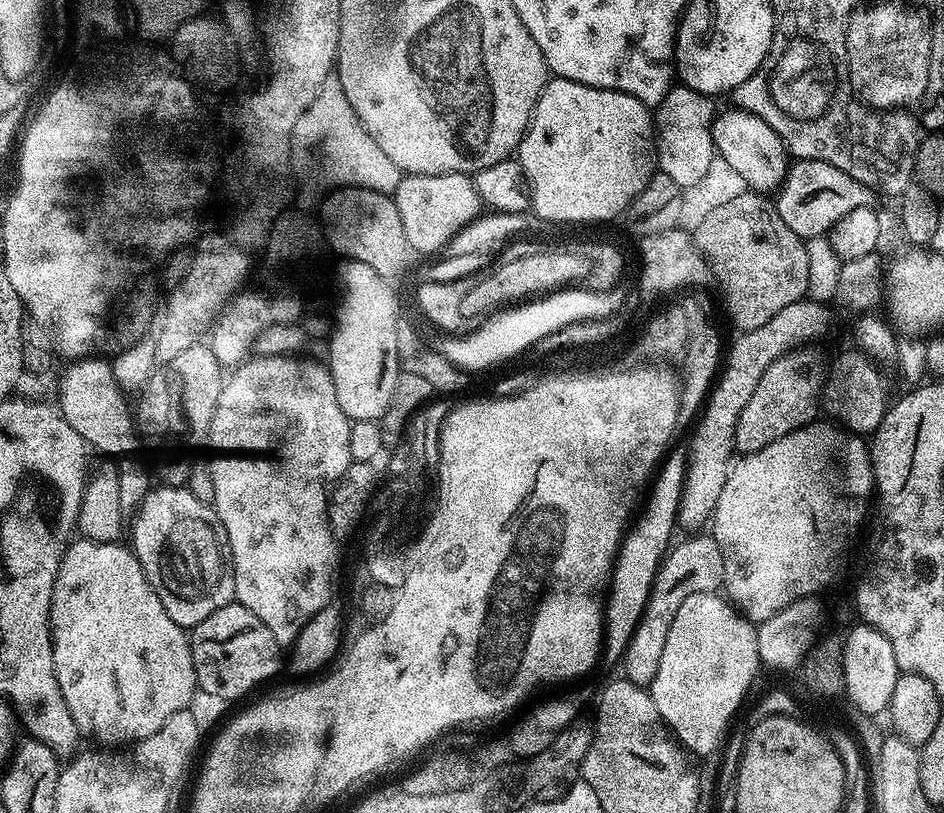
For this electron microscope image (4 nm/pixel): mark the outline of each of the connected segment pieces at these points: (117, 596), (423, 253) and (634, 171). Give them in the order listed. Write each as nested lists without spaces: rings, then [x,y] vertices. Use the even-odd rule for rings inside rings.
[[[76,538],[76,541],[68,549],[65,547],[60,558],[60,569],[54,582],[50,614],[48,615],[48,627],[52,635],[54,674],[58,678],[62,698],[66,698],[66,706],[70,706],[70,714],[78,726],[81,737],[88,739],[89,736],[90,739],[97,740],[100,743],[97,745],[100,746],[131,746],[137,740],[150,738],[150,734],[157,732],[171,716],[185,711],[191,705],[188,703],[191,702],[192,695],[197,695],[198,692],[196,675],[194,674],[194,662],[192,661],[192,645],[185,629],[176,624],[174,618],[170,618],[170,614],[166,614],[166,606],[162,606],[158,594],[150,586],[142,566],[136,561],[135,552],[132,551],[131,547],[124,545],[123,548],[122,545],[123,543],[120,542],[96,544],[93,540]],[[144,592],[148,592],[148,596],[152,596],[152,684],[136,684],[136,680],[132,680],[132,676],[136,676],[136,668],[132,668],[132,664],[140,664],[140,660],[136,660],[136,616],[144,616],[144,612],[136,612],[136,608],[144,608]]]
[[[418,180],[403,185],[398,211],[408,251],[425,262],[451,256],[453,241],[486,215],[479,187],[470,180]]]
[[[556,82],[545,92],[535,112],[532,113],[532,120],[528,123],[528,133],[524,136],[524,142],[520,145],[518,163],[522,166],[524,176],[528,180],[529,189],[534,197],[535,203],[552,220],[612,220],[615,221],[634,202],[634,194],[646,186],[646,178],[657,171],[656,162],[656,139],[652,129],[651,119],[633,104],[625,100],[619,100],[617,96],[607,96],[601,92],[595,92],[589,88],[580,88],[576,84],[565,84]]]

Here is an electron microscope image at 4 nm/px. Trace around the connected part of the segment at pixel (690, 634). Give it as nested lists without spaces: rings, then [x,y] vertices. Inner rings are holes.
[[[708,598],[688,600],[678,610],[674,610],[674,622],[666,634],[662,654],[658,658],[658,674],[654,687],[656,709],[666,718],[670,730],[682,742],[692,748],[708,750],[716,740],[720,727],[732,716],[732,711],[740,704],[740,699],[752,688],[758,673],[757,637],[744,628],[719,603],[711,604]]]

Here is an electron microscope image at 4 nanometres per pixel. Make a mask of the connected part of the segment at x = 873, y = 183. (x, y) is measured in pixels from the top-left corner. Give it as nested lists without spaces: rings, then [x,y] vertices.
[[[819,158],[801,159],[792,169],[788,187],[784,189],[784,220],[790,227],[797,228],[794,229],[797,233],[808,234],[836,208],[855,208],[870,218],[887,212],[889,215],[894,208],[894,190],[883,180],[881,175],[848,172]]]

